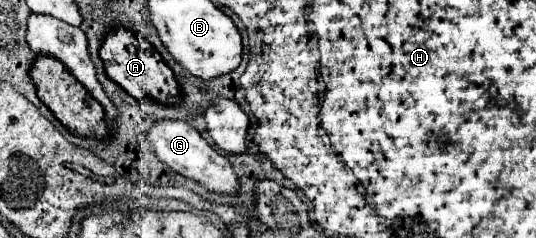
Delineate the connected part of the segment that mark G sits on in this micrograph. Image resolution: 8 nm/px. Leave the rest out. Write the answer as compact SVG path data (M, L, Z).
M160 120L152 126L150 132L146 132L146 142L152 146L156 156L168 164L174 172L196 180L202 184L206 190L216 192L220 196L238 196L240 188L240 176L232 170L232 164L228 162L226 156L218 154L202 136L200 132L190 126L184 120Z

